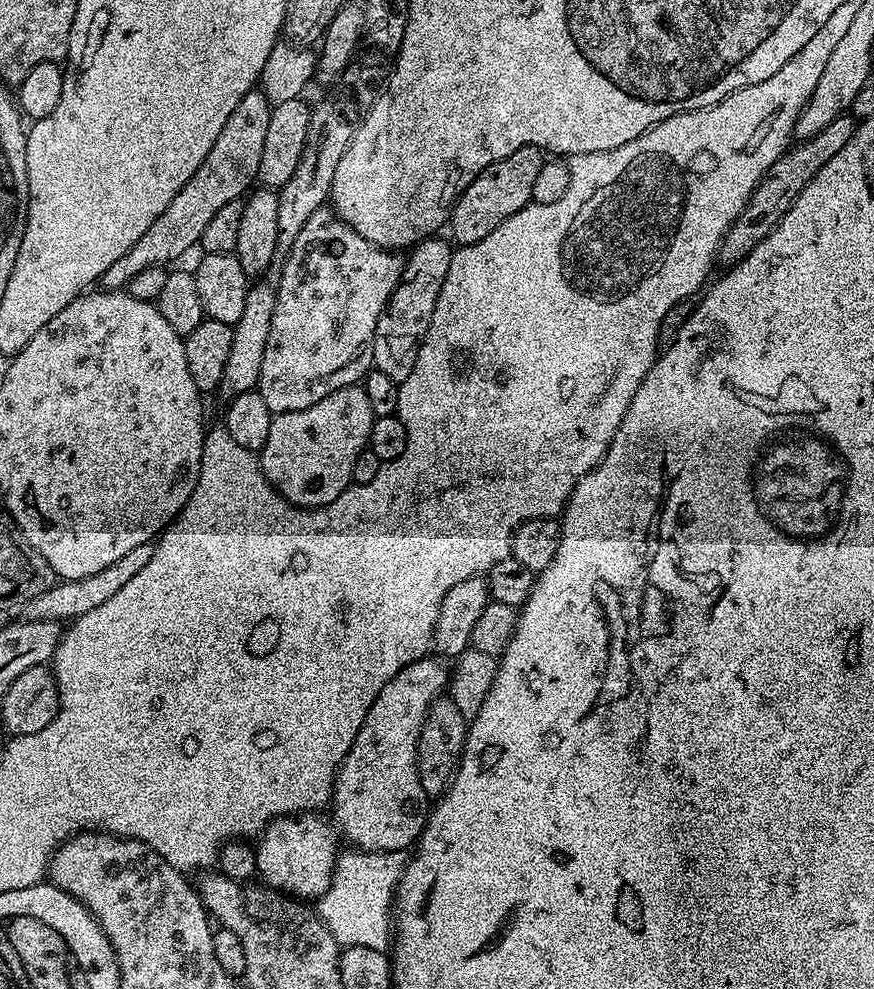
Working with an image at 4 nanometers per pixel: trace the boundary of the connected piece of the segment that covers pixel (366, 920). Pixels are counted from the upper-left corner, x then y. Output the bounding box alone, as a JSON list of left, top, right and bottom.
[318,851,404,952]

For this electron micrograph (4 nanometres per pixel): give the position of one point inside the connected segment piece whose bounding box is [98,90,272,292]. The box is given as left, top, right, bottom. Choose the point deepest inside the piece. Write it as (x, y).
(231, 167)

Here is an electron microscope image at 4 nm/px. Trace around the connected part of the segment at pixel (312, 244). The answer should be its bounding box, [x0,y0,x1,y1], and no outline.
[258,206,405,414]

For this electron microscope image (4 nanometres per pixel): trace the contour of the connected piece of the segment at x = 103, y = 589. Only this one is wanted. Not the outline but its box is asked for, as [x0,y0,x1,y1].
[22,542,155,622]

